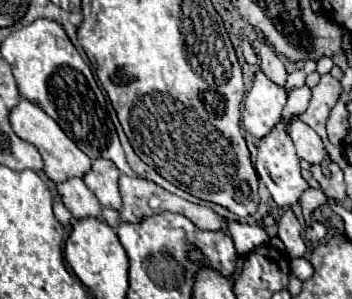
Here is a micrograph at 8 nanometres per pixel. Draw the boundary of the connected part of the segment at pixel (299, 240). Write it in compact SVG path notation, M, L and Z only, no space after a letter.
M285 210L285 214L283 214L283 216L279 218L279 222L277 222L277 228L279 228L277 236L283 240L285 248L289 250L289 256L291 256L291 258L303 256L305 250L307 250L307 246L305 246L303 236L301 236L301 224L299 224L299 220L295 218L293 210Z

